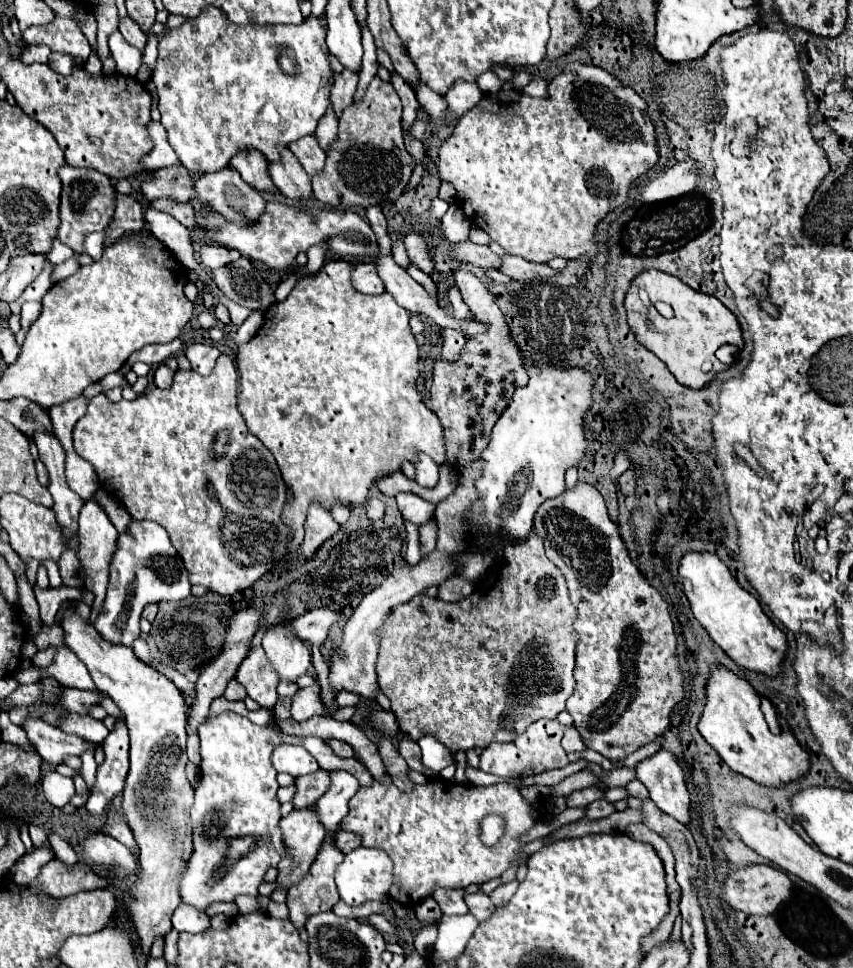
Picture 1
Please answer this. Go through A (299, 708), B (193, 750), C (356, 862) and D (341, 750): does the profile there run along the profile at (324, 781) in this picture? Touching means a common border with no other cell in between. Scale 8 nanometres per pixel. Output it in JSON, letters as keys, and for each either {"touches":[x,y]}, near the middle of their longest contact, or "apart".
{"A":"apart","B":"apart","C":"apart","D":"apart"}

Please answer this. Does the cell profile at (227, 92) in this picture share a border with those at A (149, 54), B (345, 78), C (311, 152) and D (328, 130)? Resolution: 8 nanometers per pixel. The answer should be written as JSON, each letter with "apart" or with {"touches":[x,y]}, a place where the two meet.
{"A":{"touches":[157,52]},"B":{"touches":[330,88]},"C":{"touches":[300,138]},"D":{"touches":[321,117]}}

